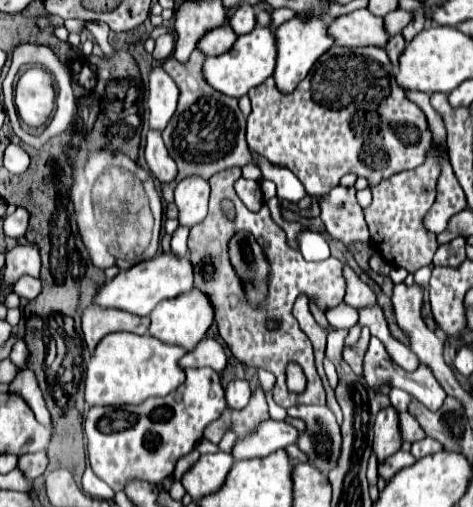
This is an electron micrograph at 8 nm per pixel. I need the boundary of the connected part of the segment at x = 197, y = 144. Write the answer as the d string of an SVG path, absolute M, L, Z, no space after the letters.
M193 51L187 63L179 63L173 55L163 61L163 69L175 79L181 89L177 111L163 131L165 147L179 169L175 181L161 185L161 195L167 203L173 201L173 189L185 177L197 175L209 179L211 175L229 167L245 167L249 163L257 165L245 143L245 117L237 107L237 99L217 93L205 83L201 75L203 61L205 55L201 55L199 51Z

